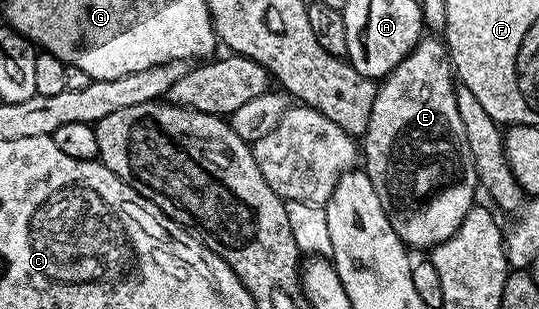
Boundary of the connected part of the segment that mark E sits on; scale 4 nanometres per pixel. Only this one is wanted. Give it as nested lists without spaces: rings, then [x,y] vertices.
[[[423,37],[415,45],[413,52],[403,61],[399,61],[399,65],[393,70],[393,74],[385,76],[377,88],[375,105],[371,105],[371,121],[363,136],[363,170],[369,176],[371,185],[375,185],[375,193],[379,193],[379,201],[387,213],[387,221],[391,221],[391,229],[395,229],[395,233],[409,249],[414,249],[413,247],[432,249],[438,247],[443,241],[447,241],[447,237],[451,237],[457,232],[459,225],[463,225],[463,217],[467,217],[469,210],[474,207],[476,199],[473,198],[476,197],[477,191],[479,195],[477,166],[471,157],[471,145],[467,145],[467,129],[463,129],[463,121],[459,117],[459,105],[455,101],[456,92],[455,72],[449,62],[449,48],[440,38]]]

